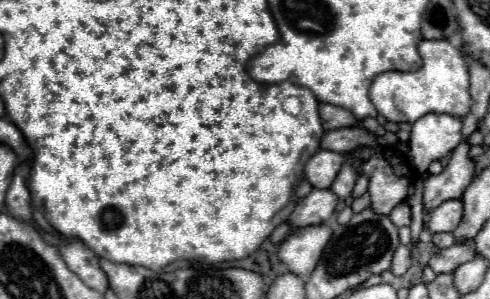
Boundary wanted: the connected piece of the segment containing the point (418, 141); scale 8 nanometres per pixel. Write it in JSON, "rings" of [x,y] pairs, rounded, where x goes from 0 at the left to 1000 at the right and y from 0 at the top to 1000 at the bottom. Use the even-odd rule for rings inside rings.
{"rings":[[[869,381],[837,435],[837,542],[853,575],[869,575],[882,535],[914,522],[943,468],[943,395],[918,381]]]}

